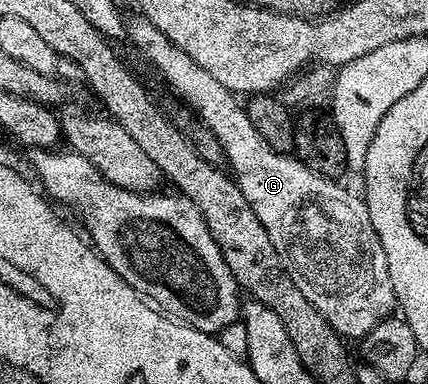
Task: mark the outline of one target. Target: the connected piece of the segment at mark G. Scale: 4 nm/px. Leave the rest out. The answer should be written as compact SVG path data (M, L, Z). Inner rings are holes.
M138 16L126 19L127 42L135 45L143 53L147 62L155 65L155 70L199 113L206 129L219 141L223 149L223 157L230 173L239 186L239 191L249 200L249 208L257 212L257 220L261 220L261 228L269 232L269 240L273 240L273 248L277 248L277 256L285 268L287 275L301 288L305 300L325 316L325 320L344 339L362 340L381 320L392 317L397 303L393 292L393 280L389 280L389 260L385 260L385 248L381 248L381 240L377 240L377 232L373 228L373 220L369 220L369 208L366 201L358 193L350 194L338 181L322 178L314 174L309 167L291 154L276 154L269 144L253 128L244 103L240 101L234 90L225 88L225 84L217 84L197 60L185 56L181 48L163 32L153 28L149 20Z

